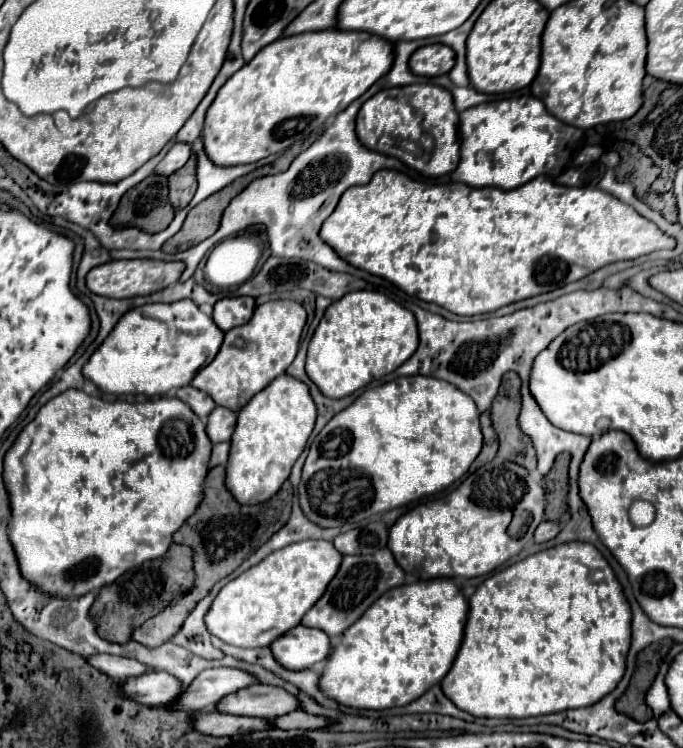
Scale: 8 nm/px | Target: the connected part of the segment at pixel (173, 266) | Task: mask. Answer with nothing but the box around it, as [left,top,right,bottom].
[85,258,183,298]

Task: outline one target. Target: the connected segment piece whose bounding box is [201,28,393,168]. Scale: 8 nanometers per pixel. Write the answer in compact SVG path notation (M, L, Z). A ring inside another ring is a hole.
M323 30L305 32L289 38L279 38L261 50L253 62L245 64L243 70L235 72L231 80L223 84L215 102L209 106L203 126L203 144L209 160L217 166L241 166L259 162L271 154L283 152L295 142L305 140L315 132L325 120L343 112L353 100L369 90L383 74L389 72L393 64L393 46L367 32L345 32L345 30Z

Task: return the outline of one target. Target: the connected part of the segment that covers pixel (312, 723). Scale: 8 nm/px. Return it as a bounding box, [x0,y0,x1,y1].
[269,712,327,728]

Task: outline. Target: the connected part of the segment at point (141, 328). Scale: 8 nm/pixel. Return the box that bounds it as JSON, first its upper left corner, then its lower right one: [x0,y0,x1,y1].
[83,300,223,396]

